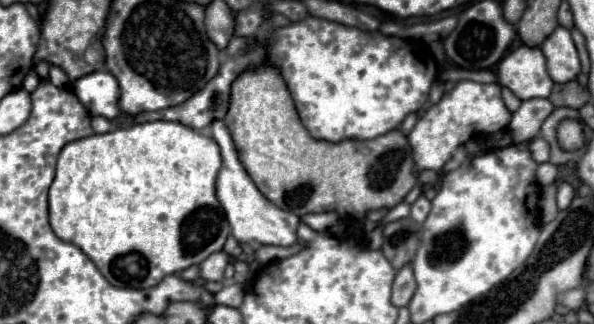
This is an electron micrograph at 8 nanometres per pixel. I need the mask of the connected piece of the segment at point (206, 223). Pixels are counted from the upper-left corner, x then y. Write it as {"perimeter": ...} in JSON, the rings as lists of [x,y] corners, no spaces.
{"perimeter":[[[158,120],[158,122],[130,124],[130,126],[120,126],[106,134],[92,134],[88,138],[74,140],[62,148],[62,152],[57,158],[56,178],[50,186],[50,198],[48,198],[50,200],[50,226],[60,240],[76,244],[96,264],[96,268],[102,272],[102,276],[110,284],[126,286],[126,288],[152,288],[164,276],[178,274],[190,266],[196,266],[202,260],[206,260],[210,254],[220,252],[224,248],[224,242],[230,234],[230,226],[228,226],[228,220],[216,198],[216,176],[218,176],[220,166],[222,166],[222,156],[220,156],[220,148],[218,148],[216,140],[210,136],[198,134],[196,130],[192,130],[190,126],[184,126],[180,122]]]}

